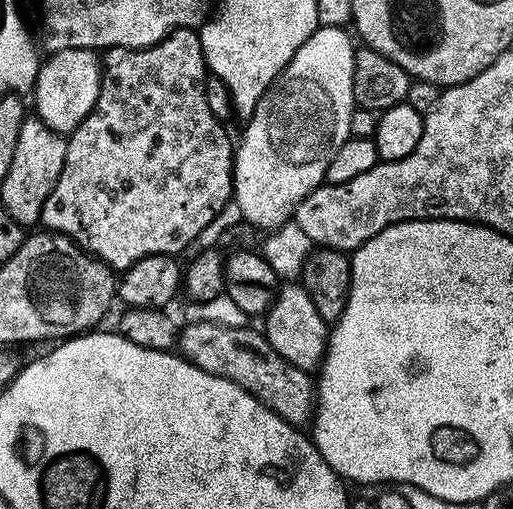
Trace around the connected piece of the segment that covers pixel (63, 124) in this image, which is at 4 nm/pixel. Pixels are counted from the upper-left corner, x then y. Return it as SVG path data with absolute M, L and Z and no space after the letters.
M67 48L53 52L40 65L34 95L36 95L35 115L55 132L71 134L83 122L86 114L98 102L100 93L100 73L102 60L93 49Z

